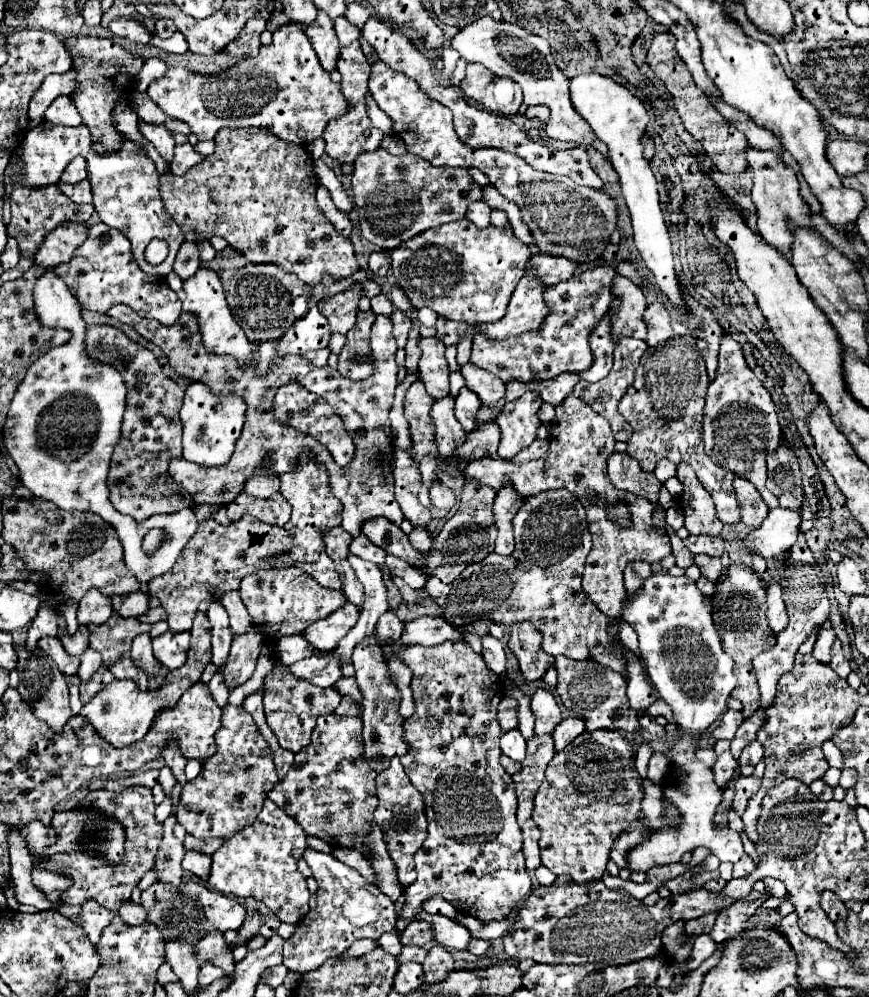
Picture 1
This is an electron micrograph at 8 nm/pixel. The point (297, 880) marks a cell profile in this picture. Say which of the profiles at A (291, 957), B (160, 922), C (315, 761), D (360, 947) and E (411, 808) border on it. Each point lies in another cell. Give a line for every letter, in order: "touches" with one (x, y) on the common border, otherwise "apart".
A: touches (303, 917)
B: touches (221, 892)
C: touches (288, 814)
D: apart
E: apart

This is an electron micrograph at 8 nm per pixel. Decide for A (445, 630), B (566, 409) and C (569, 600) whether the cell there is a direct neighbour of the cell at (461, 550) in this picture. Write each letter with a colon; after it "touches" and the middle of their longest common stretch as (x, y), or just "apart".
A: apart
B: touches (481, 484)
C: touches (461, 572)

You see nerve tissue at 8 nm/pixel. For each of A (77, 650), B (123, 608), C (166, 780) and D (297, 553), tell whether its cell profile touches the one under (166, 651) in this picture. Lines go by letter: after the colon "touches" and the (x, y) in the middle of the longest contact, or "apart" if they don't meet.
A: apart
B: apart
C: apart
D: touches (178, 631)

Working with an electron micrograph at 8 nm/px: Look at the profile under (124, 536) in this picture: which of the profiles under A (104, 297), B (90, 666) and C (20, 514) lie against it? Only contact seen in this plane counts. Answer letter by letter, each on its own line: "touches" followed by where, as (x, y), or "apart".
A: touches (68, 288)
B: apart
C: touches (103, 521)

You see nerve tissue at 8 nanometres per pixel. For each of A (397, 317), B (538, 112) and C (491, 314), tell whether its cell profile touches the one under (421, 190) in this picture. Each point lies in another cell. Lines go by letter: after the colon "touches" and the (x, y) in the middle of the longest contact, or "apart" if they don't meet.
A: apart
B: apart
C: touches (453, 221)

